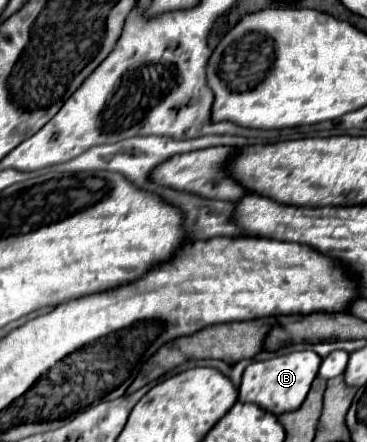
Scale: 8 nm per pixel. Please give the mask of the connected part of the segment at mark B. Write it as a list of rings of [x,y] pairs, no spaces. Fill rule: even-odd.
[[[296,351],[296,353],[280,355],[280,357],[274,357],[268,361],[254,361],[246,367],[246,371],[242,375],[238,401],[254,403],[274,415],[296,411],[302,405],[302,401],[306,399],[320,363],[322,363],[322,357],[314,351]]]

